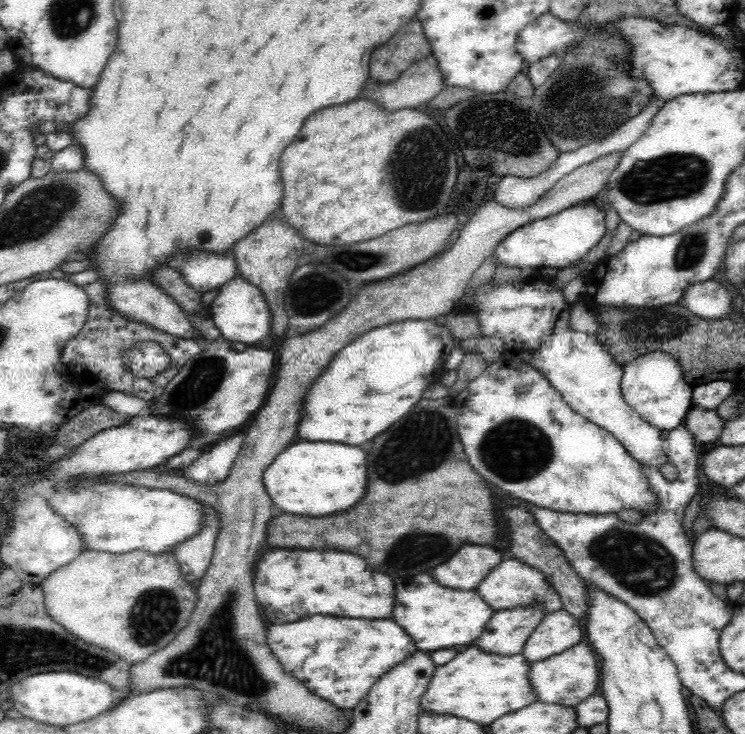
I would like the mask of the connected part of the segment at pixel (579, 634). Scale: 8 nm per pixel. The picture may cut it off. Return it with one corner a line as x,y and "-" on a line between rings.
558,610
544,616
538,628
530,634
524,646
524,656
530,662
544,660
584,642
582,622
566,610

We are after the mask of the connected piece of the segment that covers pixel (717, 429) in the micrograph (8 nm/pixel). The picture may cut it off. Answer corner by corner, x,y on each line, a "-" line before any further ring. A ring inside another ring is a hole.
692,406
684,416
684,426
698,442
716,442
722,436
724,420
716,410
704,410

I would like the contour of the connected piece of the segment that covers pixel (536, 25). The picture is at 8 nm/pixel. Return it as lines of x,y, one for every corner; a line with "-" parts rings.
548,10
544,12
544,16
528,24
520,32
520,36
516,36
516,52
522,54
524,60
534,64
550,54
562,56
566,50
580,44
584,34
586,28
582,28
576,22
566,24
554,18

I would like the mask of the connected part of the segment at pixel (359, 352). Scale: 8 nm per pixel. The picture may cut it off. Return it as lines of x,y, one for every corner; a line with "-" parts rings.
404,320
366,332
356,342
348,344
348,348
342,348
338,356
332,358
332,364
324,370
324,374
308,390
296,440
332,440
352,446
372,442
380,432
388,430
388,426
412,412
412,408
422,400
424,390
444,376
446,360
456,344
458,340
448,332
448,328
434,324
434,320

